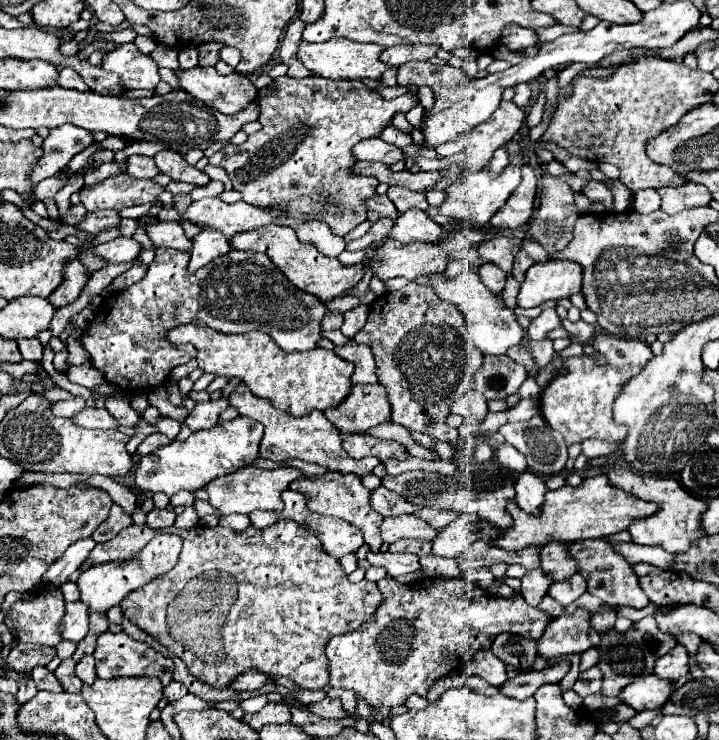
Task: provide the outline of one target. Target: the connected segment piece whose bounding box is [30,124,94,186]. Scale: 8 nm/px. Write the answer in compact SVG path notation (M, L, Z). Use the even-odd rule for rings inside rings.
M64 124L62 128L50 130L50 136L42 144L42 158L36 160L30 172L30 182L36 186L40 180L54 176L60 172L74 154L88 148L92 144L92 134L82 132L82 128L74 128L70 124Z

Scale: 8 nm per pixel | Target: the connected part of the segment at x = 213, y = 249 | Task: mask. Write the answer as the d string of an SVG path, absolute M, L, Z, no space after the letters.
M206 228L198 236L194 236L194 248L190 252L192 258L190 258L188 270L196 272L198 268L206 266L210 260L224 256L230 250L232 250L230 238L226 238L222 232L214 230L214 228Z

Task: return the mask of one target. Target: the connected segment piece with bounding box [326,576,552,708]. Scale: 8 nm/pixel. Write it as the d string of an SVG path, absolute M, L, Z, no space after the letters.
M462 576L450 580L428 578L412 584L398 584L396 580L378 580L378 590L382 592L382 604L370 618L370 622L364 624L364 630L334 636L326 646L326 656L330 660L330 686L354 690L356 700L362 698L372 708L378 706L392 708L404 704L406 698L412 694L426 696L428 688L438 678L444 678L446 674L460 670L462 664L466 664L466 660L474 656L474 652L488 650L498 634L512 632L538 640L552 620L552 616L542 612L540 608L528 606L520 590L514 592L518 594L518 598L498 598L488 590L470 584Z

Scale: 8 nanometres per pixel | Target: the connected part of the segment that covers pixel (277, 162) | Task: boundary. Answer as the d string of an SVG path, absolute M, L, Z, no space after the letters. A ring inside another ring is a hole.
M282 76L276 78L274 84L276 84L276 92L264 94L260 98L258 120L262 122L262 130L248 136L248 140L240 146L226 146L224 150L216 152L208 163L224 168L232 180L232 188L242 192L246 196L246 204L252 204L256 208L270 208L270 206L276 208L282 202L282 210L284 210L284 204L300 196L308 196L314 201L324 200L329 196L340 208L338 214L323 210L307 216L307 219L326 222L332 234L346 236L350 230L354 230L360 222L366 220L364 202L376 192L378 186L378 180L374 180L374 176L368 178L352 172L356 164L356 158L352 156L354 144L366 138L380 136L382 130L392 124L392 118L396 114L406 114L410 108L418 104L418 96L414 92L406 92L394 100L384 100L376 92L370 92L360 80L326 80L318 76L308 76L302 80Z

